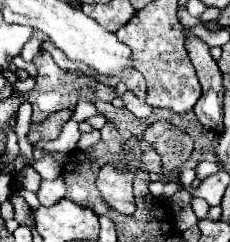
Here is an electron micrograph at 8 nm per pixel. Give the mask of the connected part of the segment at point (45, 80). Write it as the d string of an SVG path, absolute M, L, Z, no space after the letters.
M39 51L33 57L33 63L37 67L35 87L31 91L19 93L19 97L22 100L31 101L31 105L33 105L33 121L35 123L45 121L45 117L49 113L55 113L55 111L61 111L61 109L71 109L73 111L81 98L83 100L85 98L86 101L92 104L95 104L99 100L111 102L116 98L116 92L112 87L98 83L93 76L87 76L83 73L79 75L75 71L59 69L47 51Z

